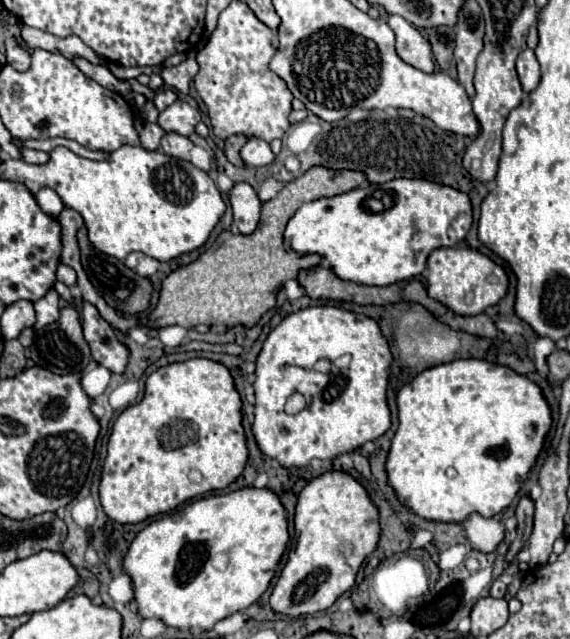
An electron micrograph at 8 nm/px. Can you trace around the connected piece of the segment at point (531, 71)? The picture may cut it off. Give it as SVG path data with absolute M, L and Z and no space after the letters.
M525 49L519 53L517 57L517 73L519 73L519 81L523 85L525 93L531 93L541 79L541 69L537 63L537 57L531 49Z

